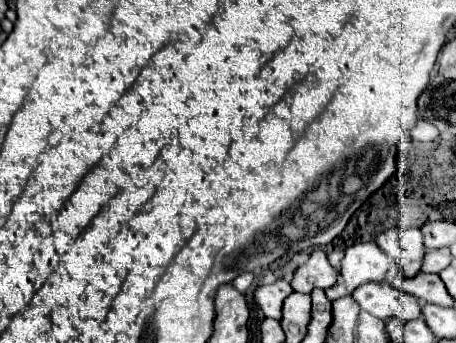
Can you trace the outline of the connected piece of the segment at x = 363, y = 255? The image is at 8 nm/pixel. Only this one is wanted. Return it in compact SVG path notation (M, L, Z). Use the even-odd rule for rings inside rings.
M359 242L359 244L353 244L353 246L349 246L345 250L345 258L341 260L341 276L339 276L339 282L333 288L327 288L325 294L327 294L329 300L337 300L337 298L349 296L361 284L367 284L367 282L387 282L387 272L391 268L395 268L395 266L397 264L385 252L381 252L381 248L375 242Z

